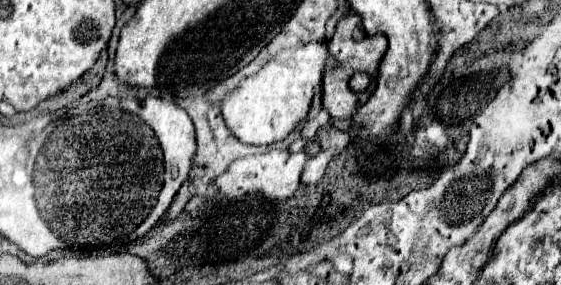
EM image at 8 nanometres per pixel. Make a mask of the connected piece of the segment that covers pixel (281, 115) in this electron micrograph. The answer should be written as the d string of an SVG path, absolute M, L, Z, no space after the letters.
M305 43L301 47L279 51L259 73L245 77L239 87L221 101L221 115L229 131L249 145L269 145L285 139L295 125L307 117L313 87L321 83L329 53L323 43Z

